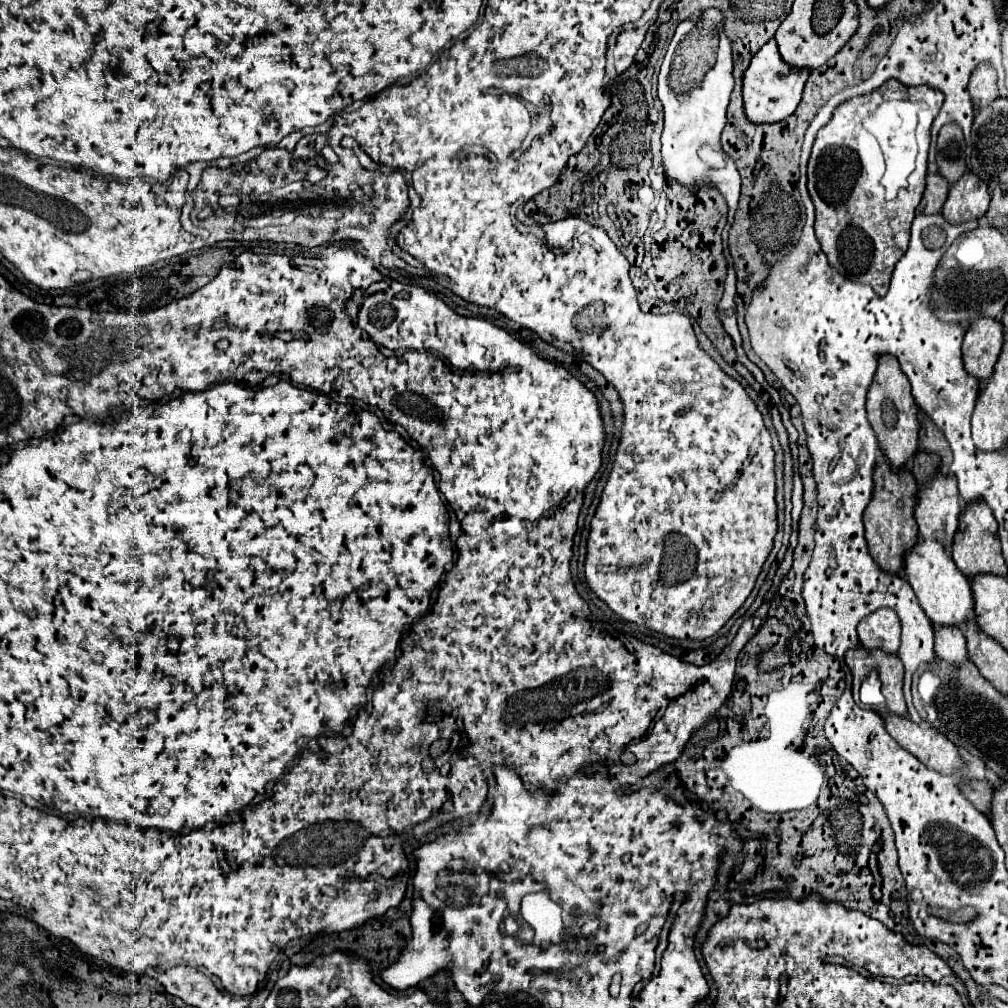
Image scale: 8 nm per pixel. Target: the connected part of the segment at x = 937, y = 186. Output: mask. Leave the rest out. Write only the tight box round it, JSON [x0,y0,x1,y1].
[917,173,949,215]

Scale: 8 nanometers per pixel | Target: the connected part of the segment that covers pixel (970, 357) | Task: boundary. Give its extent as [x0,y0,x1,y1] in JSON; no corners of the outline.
[963,317,1003,383]

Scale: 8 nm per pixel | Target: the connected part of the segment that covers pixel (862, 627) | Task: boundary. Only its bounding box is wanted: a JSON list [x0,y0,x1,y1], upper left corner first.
[857,607,901,653]

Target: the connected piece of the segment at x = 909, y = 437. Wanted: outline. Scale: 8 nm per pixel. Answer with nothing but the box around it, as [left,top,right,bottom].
[867,357,919,469]

